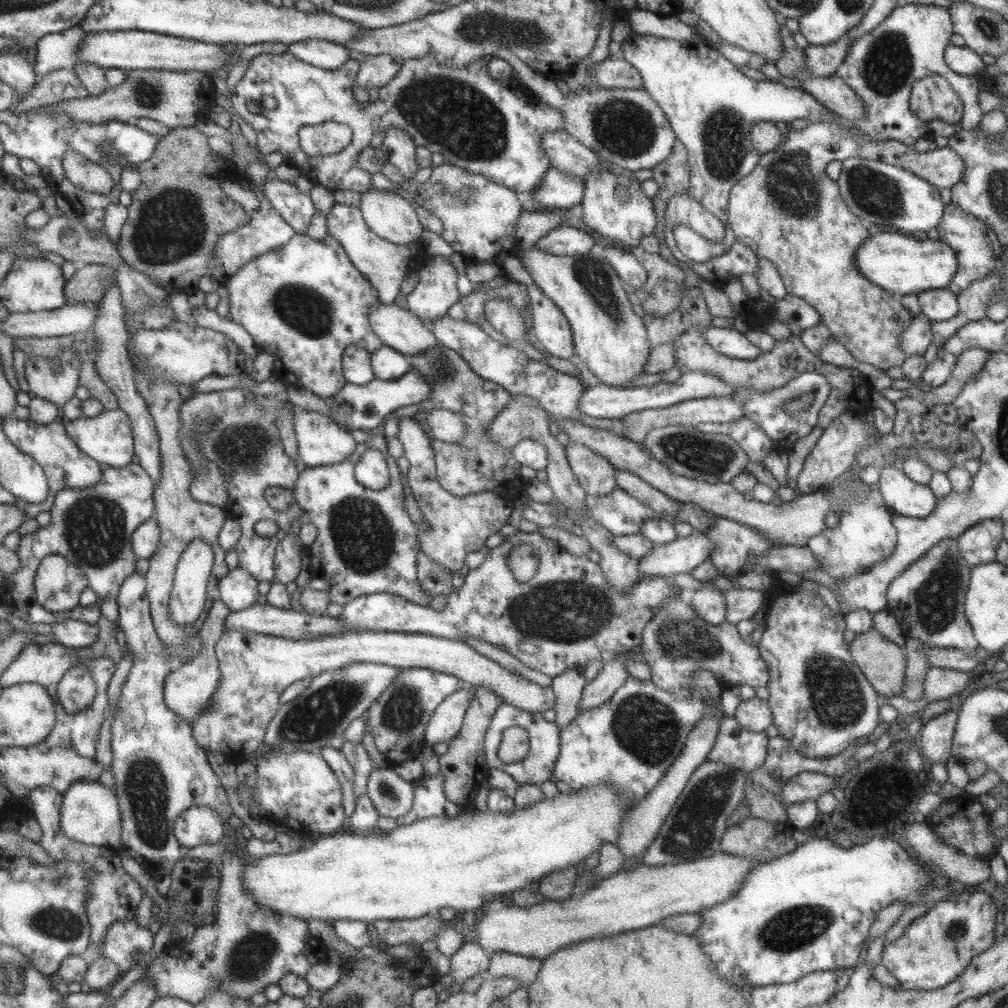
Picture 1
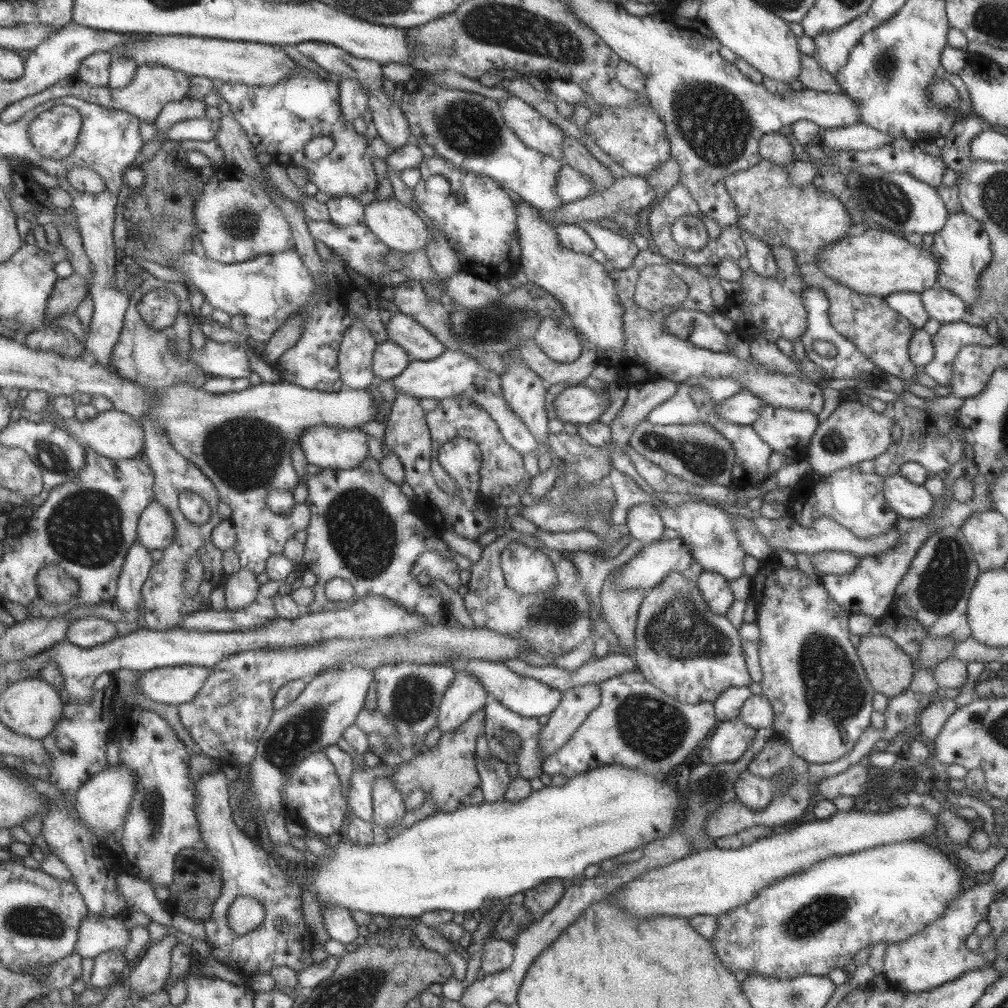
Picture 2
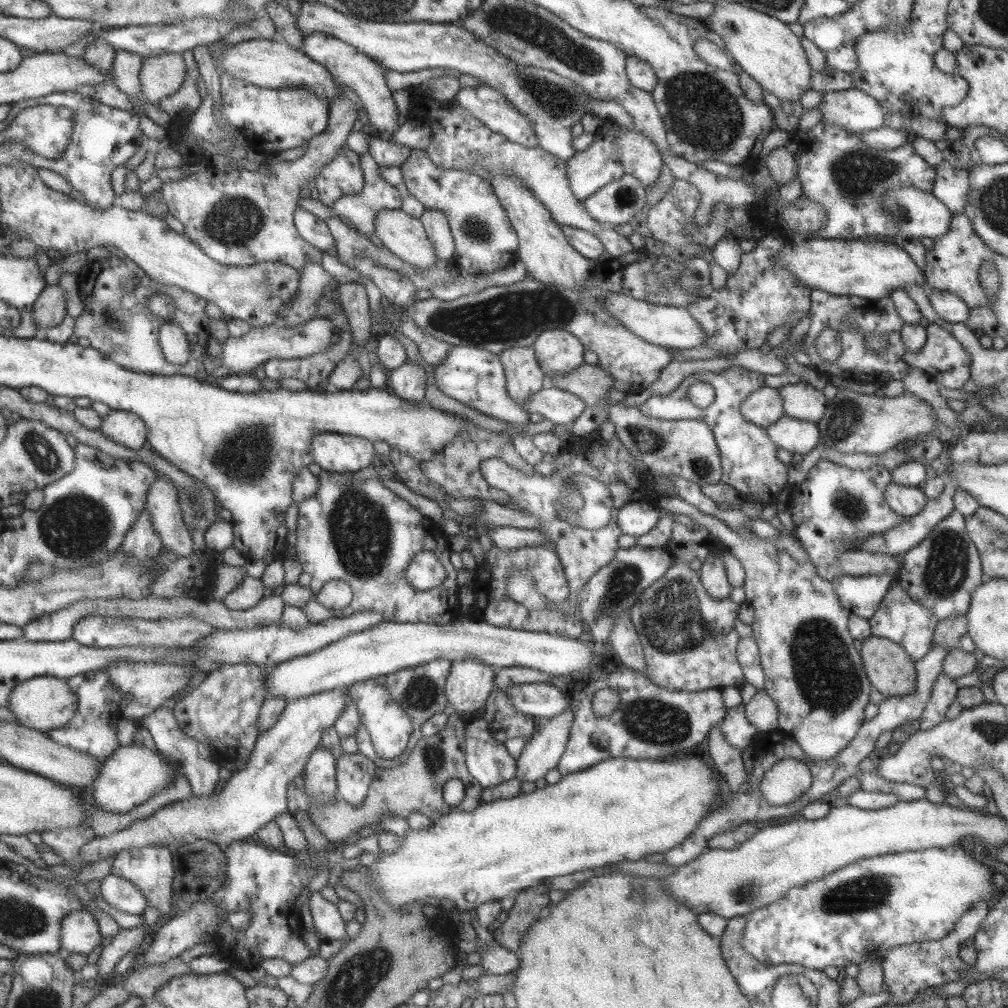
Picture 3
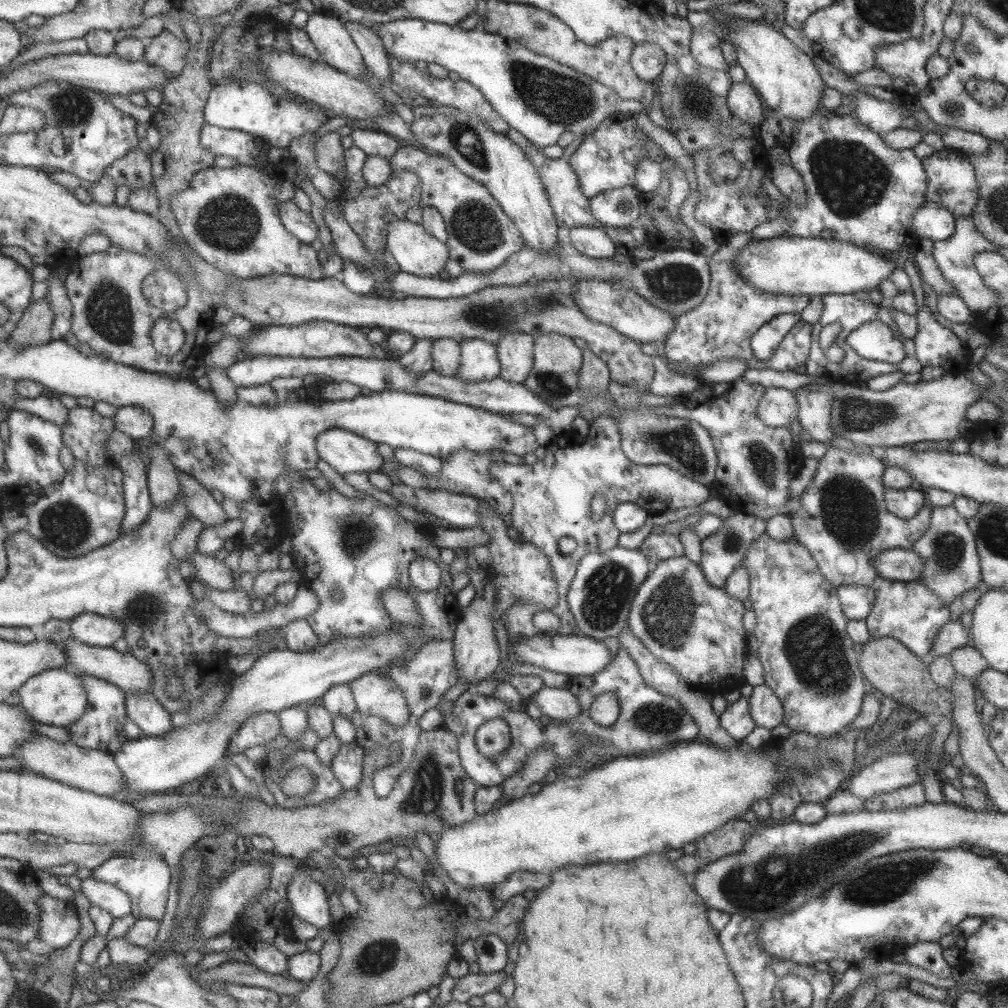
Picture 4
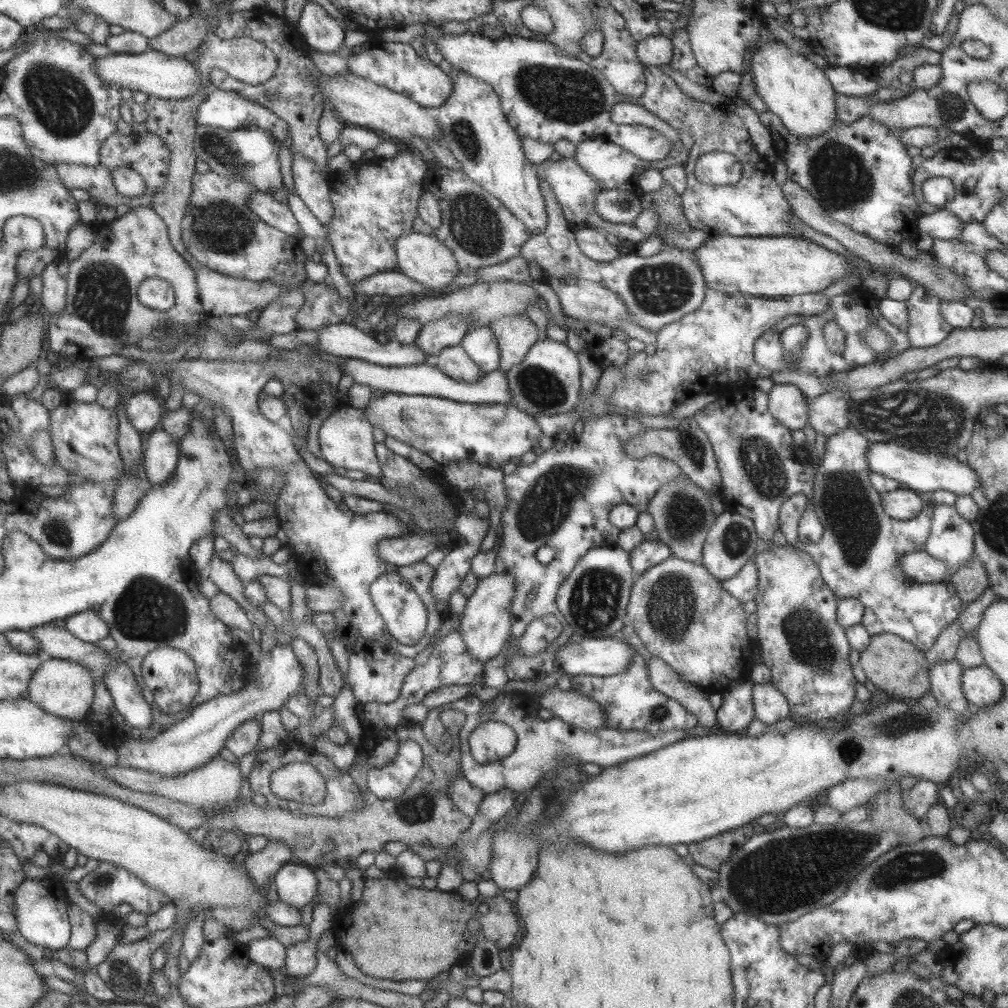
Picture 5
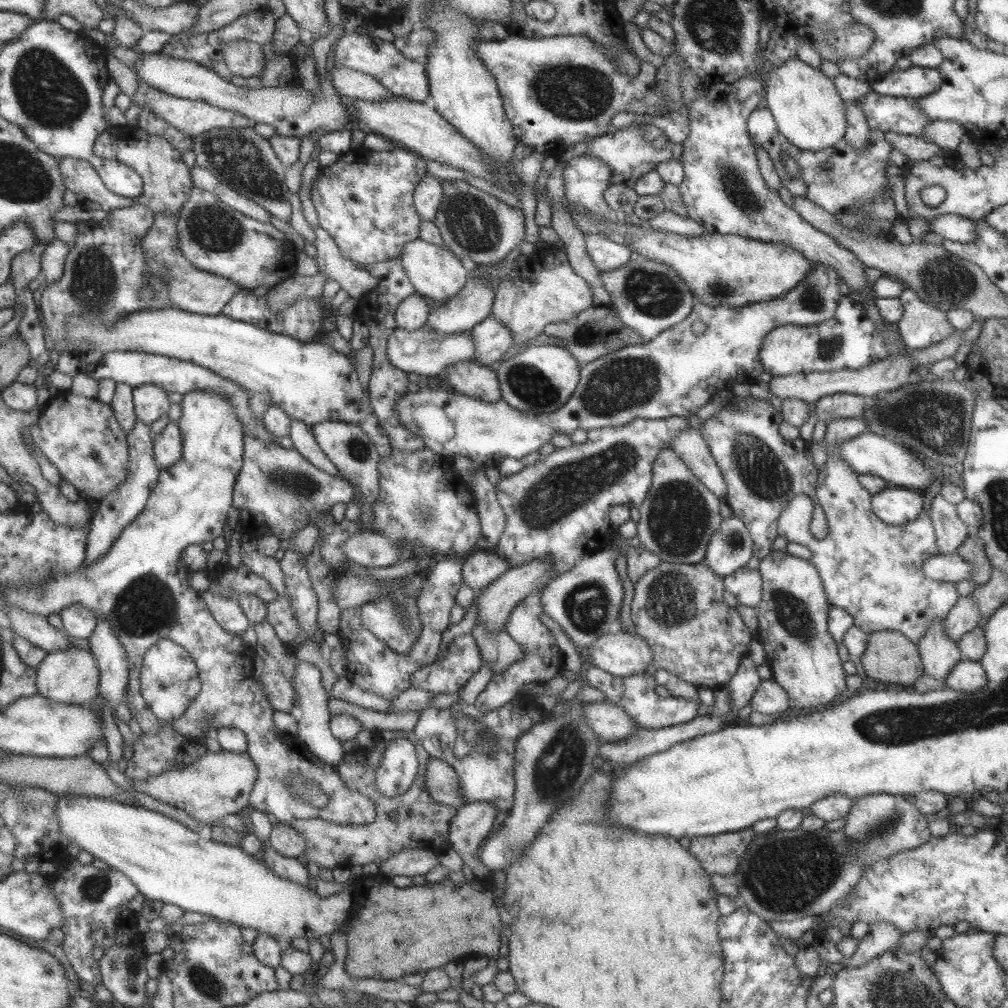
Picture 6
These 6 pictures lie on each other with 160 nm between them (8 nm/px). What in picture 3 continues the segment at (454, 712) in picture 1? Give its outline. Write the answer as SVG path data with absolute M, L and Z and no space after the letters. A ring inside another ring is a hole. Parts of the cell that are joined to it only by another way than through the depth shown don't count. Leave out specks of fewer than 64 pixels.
M475 659L451 661L444 684L448 712L460 714L481 709L494 688L494 675L494 668Z

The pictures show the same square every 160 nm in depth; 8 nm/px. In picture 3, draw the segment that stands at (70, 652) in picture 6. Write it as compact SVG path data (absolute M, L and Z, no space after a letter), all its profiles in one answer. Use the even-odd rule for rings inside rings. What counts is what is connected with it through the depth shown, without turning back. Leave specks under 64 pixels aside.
M38 676L26 680L15 688L9 708L18 716L19 724L48 734L50 731L67 727L75 718L80 706L80 698L76 692L73 692L68 679Z

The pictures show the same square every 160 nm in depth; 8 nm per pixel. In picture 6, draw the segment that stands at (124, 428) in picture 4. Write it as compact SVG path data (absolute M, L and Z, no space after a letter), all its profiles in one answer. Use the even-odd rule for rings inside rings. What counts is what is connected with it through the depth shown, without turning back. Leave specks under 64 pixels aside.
M143 385L133 390L134 413L143 424L154 423L169 410L167 392L160 386Z

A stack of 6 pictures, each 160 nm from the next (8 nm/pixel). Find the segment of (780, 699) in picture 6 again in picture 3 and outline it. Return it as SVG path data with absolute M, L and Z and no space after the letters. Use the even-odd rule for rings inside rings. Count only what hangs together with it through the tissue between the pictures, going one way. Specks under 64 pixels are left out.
M763 690L757 692L744 704L747 720L759 733L778 729L778 710L775 702Z

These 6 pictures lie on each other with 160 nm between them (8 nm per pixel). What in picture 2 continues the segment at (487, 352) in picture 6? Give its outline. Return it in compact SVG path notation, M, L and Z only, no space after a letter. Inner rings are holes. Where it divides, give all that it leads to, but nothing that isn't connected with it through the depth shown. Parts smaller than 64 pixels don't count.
M445 349L433 360L409 361L407 366L395 377L388 380L388 386L394 394L415 396L421 399L441 401L445 398L467 397L475 402L495 421L501 436L509 446L521 456L539 449L538 442L520 418L505 404L502 396L500 378L479 364L477 359L466 355L463 351Z

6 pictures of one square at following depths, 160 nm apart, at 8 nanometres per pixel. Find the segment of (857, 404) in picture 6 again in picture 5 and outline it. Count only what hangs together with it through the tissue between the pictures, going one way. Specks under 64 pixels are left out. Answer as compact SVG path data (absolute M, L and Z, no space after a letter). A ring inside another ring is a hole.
M833 389L806 401L807 422L816 434L825 438L848 427L848 406L850 393Z

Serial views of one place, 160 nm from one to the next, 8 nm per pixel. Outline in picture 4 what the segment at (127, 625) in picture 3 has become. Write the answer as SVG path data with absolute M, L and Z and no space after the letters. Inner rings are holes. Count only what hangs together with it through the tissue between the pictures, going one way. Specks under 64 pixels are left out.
M83 613L71 621L72 636L91 646L111 647L122 638L122 626L112 618L95 613Z

